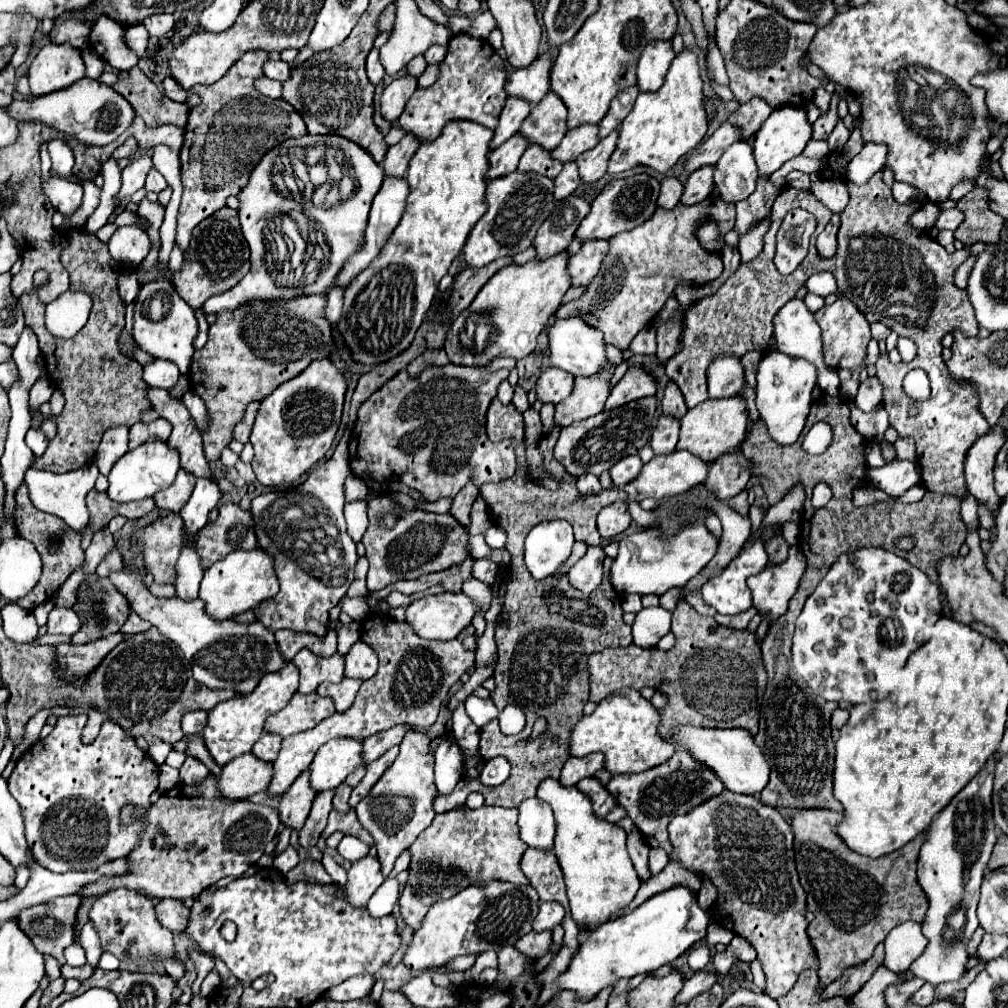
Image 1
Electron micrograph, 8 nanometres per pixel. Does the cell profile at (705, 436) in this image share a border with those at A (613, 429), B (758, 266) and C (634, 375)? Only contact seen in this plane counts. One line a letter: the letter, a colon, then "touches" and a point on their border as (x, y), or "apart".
A: apart
B: touches (699, 403)
C: apart

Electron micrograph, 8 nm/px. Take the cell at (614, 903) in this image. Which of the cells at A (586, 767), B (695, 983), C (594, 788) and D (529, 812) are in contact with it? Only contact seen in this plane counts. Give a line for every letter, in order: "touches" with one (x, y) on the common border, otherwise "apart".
A: touches (565, 785)
B: apart
C: touches (590, 803)
D: touches (554, 817)

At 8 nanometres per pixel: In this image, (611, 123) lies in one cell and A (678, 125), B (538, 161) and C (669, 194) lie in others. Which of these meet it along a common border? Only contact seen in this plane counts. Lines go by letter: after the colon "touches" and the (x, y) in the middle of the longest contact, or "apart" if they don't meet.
A: touches (629, 111)
B: apart
C: apart

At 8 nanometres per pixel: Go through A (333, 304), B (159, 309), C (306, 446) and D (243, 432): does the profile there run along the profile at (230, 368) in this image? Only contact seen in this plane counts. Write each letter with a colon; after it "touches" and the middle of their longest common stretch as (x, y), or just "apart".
A: touches (323, 311)
B: touches (190, 362)
C: touches (294, 376)
D: touches (242, 416)

